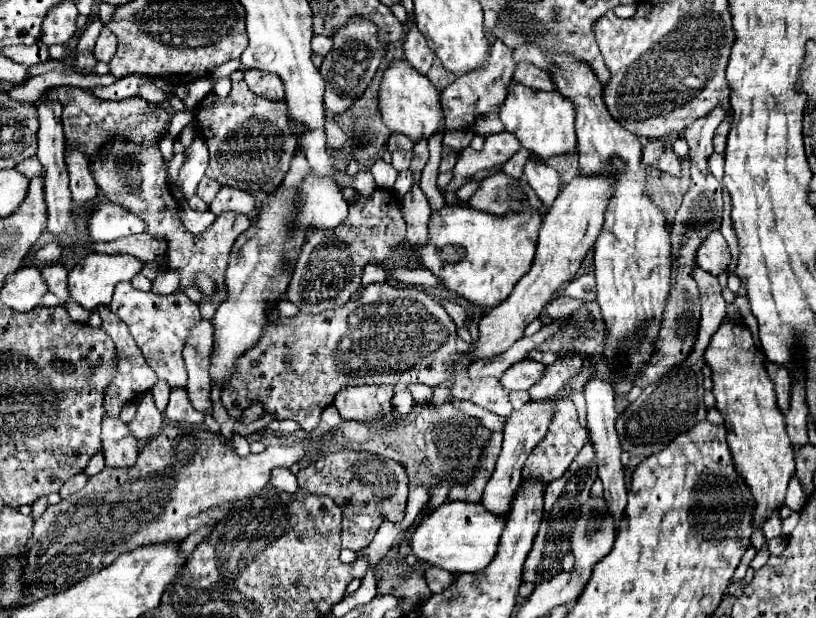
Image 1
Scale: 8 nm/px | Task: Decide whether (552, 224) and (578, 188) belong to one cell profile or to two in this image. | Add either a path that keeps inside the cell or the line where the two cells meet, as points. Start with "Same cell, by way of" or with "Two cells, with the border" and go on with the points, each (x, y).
Same cell, by way of (551, 222)

